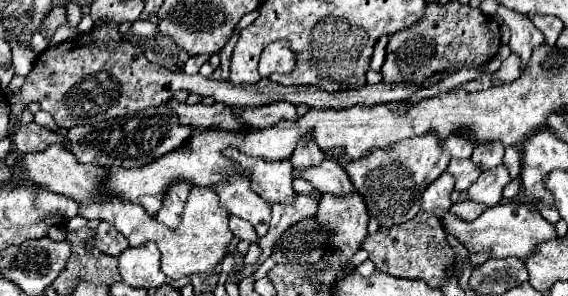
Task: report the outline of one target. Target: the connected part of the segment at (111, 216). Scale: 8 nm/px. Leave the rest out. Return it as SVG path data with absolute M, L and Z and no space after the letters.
M52 144L44 152L38 152L38 154L24 154L20 160L20 166L28 170L30 180L36 182L40 188L46 188L54 194L62 194L82 204L78 210L78 216L86 220L110 222L118 232L122 232L128 238L130 246L156 242L162 252L162 262L160 262L162 272L168 278L184 278L194 272L212 272L228 254L228 244L234 238L234 234L228 228L230 216L224 208L218 206L218 198L212 188L192 186L188 200L184 204L182 216L180 216L182 218L180 226L168 228L156 222L156 218L150 216L142 206L128 200L114 198L112 194L106 194L104 180L108 172L94 164L78 164L76 158L60 144Z

